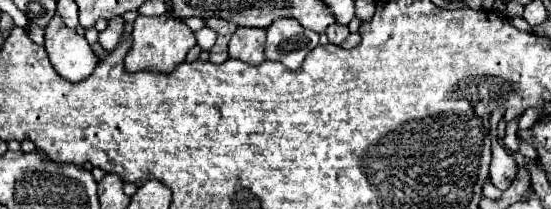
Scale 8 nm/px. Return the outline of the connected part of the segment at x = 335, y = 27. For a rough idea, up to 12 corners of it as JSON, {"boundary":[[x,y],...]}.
{"boundary":[[331,24],[325,34],[331,44],[341,44],[349,28]]}

